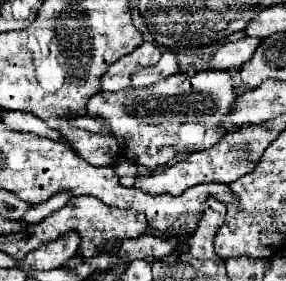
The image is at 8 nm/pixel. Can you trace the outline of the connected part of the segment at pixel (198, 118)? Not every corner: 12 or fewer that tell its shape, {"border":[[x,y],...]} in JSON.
{"border":[[229,71],[101,91],[77,127],[107,121],[165,165],[213,147],[237,93]]}

